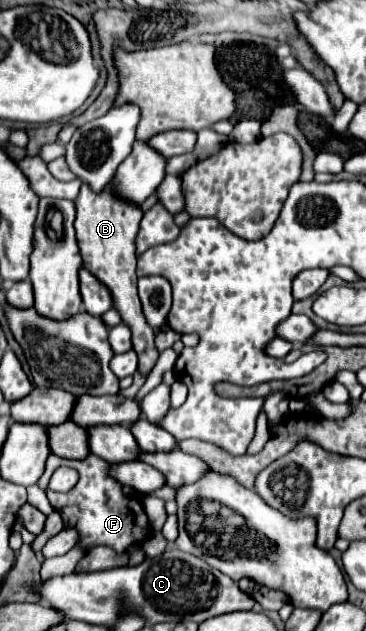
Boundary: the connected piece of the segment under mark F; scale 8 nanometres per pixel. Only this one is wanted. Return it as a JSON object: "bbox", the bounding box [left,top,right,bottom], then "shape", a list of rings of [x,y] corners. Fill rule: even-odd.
{"bbox":[37,453,153,555],"shape":[[[51,453],[49,459],[47,459],[45,473],[37,481],[37,485],[47,491],[49,503],[53,505],[55,511],[59,511],[63,507],[75,507],[77,509],[77,515],[79,515],[79,521],[75,525],[75,529],[79,531],[77,549],[81,549],[83,553],[89,553],[93,547],[99,547],[99,545],[111,547],[119,555],[127,553],[127,549],[131,545],[139,545],[141,541],[145,541],[151,535],[151,529],[153,529],[147,513],[135,513],[131,509],[131,505],[129,505],[131,497],[127,497],[123,493],[123,485],[115,477],[109,475],[109,469],[111,469],[111,465],[105,459],[99,459],[97,455],[87,455],[81,461],[71,461],[71,459],[63,459],[63,457]],[[61,465],[77,469],[79,483],[71,491],[67,491],[67,493],[47,491],[47,483],[51,479],[53,471],[57,467],[61,467]]]}

